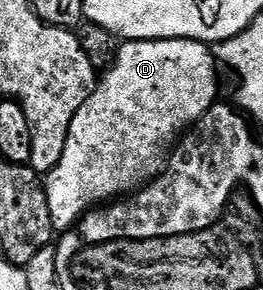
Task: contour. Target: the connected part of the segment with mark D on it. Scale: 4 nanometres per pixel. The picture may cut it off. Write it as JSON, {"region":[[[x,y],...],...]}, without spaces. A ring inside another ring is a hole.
{"region":[[[173,37],[171,41],[123,40],[118,46],[118,54],[113,65],[101,74],[100,80],[90,93],[90,98],[82,104],[80,111],[76,111],[76,115],[72,119],[72,127],[68,127],[68,143],[64,143],[64,155],[60,155],[60,163],[56,163],[56,167],[51,173],[45,174],[44,184],[46,187],[46,198],[48,199],[48,211],[52,215],[52,223],[55,230],[73,230],[88,211],[101,206],[103,203],[113,202],[123,195],[133,194],[139,187],[149,185],[165,169],[174,146],[178,144],[183,134],[189,130],[191,125],[196,124],[219,100],[217,68],[219,69],[219,66],[216,64],[216,58],[211,46],[201,41],[185,41],[179,37]]]}

